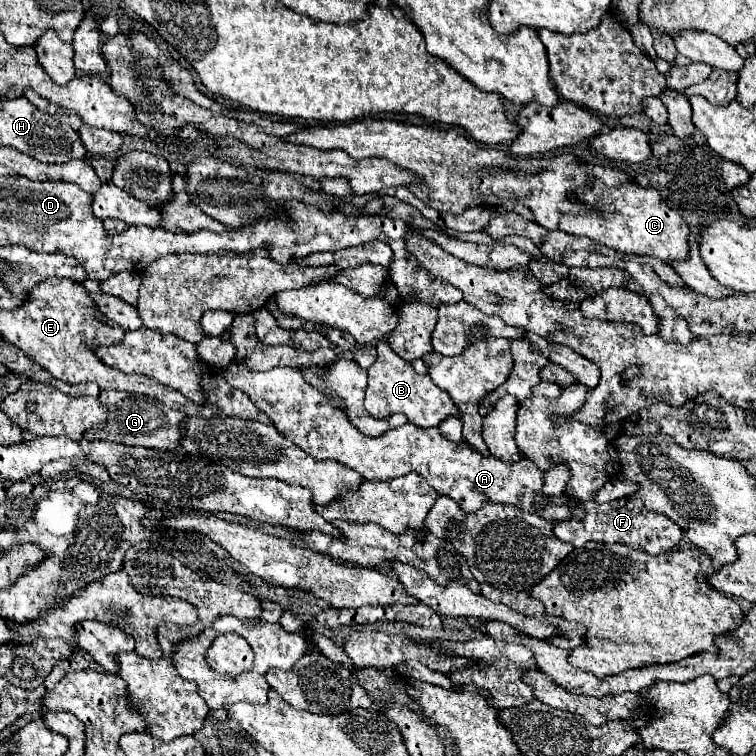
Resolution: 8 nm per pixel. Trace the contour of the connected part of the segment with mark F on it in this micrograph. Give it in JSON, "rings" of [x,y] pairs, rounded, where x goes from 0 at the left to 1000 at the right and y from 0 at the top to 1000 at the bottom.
{"rings":[[[753,657],[753,663],[755,663],[755,673],[761,673],[761,668],[763,668],[766,676],[771,676],[771,687],[753,684],[750,689],[737,689],[731,702],[742,716],[755,718],[758,724],[769,724],[779,716],[821,718],[821,721],[832,721],[843,729],[853,729],[858,734],[872,734],[872,731],[882,731],[890,724],[896,724],[903,710],[903,700],[893,689],[888,689],[885,684],[880,684],[874,679],[856,676],[848,668],[848,663],[837,660],[837,657],[816,660],[808,665],[798,665],[798,668],[792,668],[787,663],[766,663],[761,657]]]}

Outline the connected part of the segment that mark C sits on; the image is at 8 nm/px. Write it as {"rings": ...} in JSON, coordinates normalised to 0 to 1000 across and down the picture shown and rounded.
{"rings":[[[784,242],[782,247],[763,253],[758,263],[769,263],[782,271],[787,266],[792,284],[742,284],[739,300],[750,308],[779,313],[819,335],[861,337],[882,351],[911,343],[911,300],[901,284],[872,261],[869,250],[851,250],[837,242],[821,247],[800,247],[795,242]]]}

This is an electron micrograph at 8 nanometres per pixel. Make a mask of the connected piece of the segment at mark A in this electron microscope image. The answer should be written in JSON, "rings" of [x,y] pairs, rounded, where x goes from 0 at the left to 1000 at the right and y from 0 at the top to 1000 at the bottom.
{"rings":[[[308,479],[295,489],[296,501],[311,515],[316,515],[329,522],[335,536],[340,536],[361,560],[361,565],[380,581],[385,581],[396,594],[401,594],[406,602],[411,602],[419,610],[446,610],[454,612],[464,620],[470,620],[478,631],[483,634],[517,634],[517,631],[530,631],[538,626],[557,626],[557,631],[583,655],[597,657],[612,676],[626,679],[631,676],[642,663],[657,663],[663,668],[684,668],[687,673],[705,673],[710,652],[716,652],[716,631],[718,623],[713,623],[702,610],[684,610],[684,612],[668,612],[657,610],[655,604],[636,604],[620,586],[599,586],[589,581],[578,565],[570,567],[557,567],[546,560],[536,560],[525,567],[517,567],[501,578],[485,578],[480,575],[459,552],[459,544],[451,538],[454,528],[451,525],[438,525],[417,515],[411,507],[403,504],[401,493],[396,485],[366,485],[351,493],[333,491]]]}

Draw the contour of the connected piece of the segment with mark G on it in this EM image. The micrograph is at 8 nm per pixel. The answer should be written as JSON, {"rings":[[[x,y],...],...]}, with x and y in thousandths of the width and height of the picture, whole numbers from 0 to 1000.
{"rings":[[[134,517],[131,528],[144,541],[142,562],[134,570],[120,567],[118,573],[112,573],[112,581],[118,581],[118,583],[142,581],[142,583],[152,583],[152,586],[187,589],[187,591],[197,591],[197,594],[213,594],[213,597],[224,597],[237,589],[237,581],[239,581],[237,560],[245,549],[224,541],[213,530],[208,530],[202,525],[187,525],[187,522],[176,522],[176,520],[160,520],[160,517]]]}

